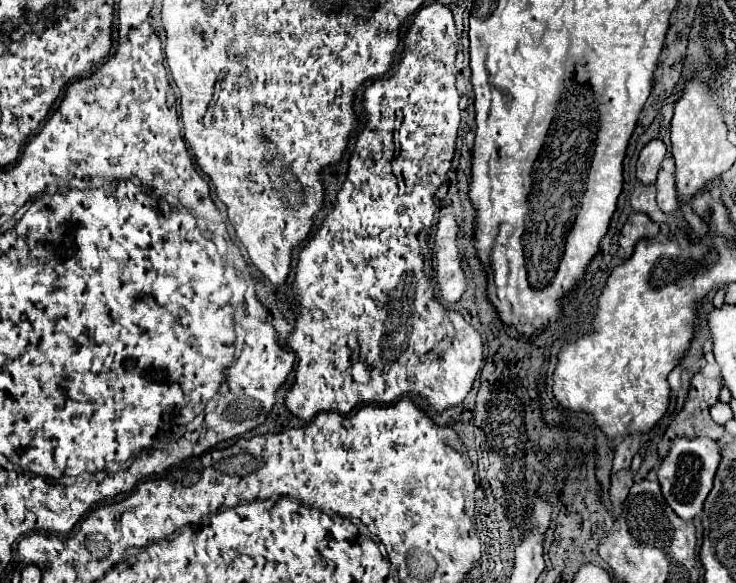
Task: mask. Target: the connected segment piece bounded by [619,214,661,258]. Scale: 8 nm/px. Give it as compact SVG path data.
M631 214L619 234L619 246L625 250L625 258L629 258L639 240L655 238L659 234L661 234L661 228L653 220L649 220L645 214Z

